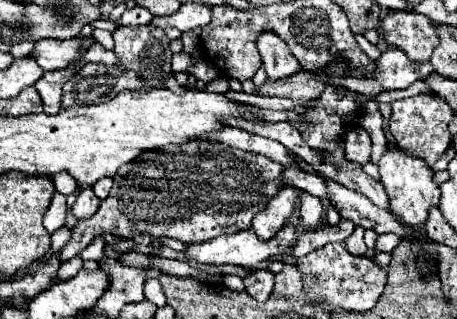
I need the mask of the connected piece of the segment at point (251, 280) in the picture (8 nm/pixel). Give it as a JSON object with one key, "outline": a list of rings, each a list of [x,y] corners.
{"outline":[[[255,270],[247,276],[243,276],[245,290],[257,298],[259,302],[265,302],[271,296],[273,290],[273,272],[271,270]]]}

